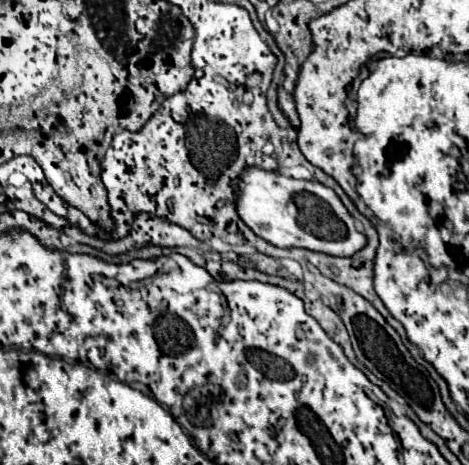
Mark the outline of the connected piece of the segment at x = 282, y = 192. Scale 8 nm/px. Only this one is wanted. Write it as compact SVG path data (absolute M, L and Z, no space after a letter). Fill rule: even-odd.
M251 167L243 173L245 187L237 189L239 217L255 235L275 247L301 247L333 257L351 257L365 247L365 233L357 231L355 219L337 193L319 181L299 181L273 171Z

